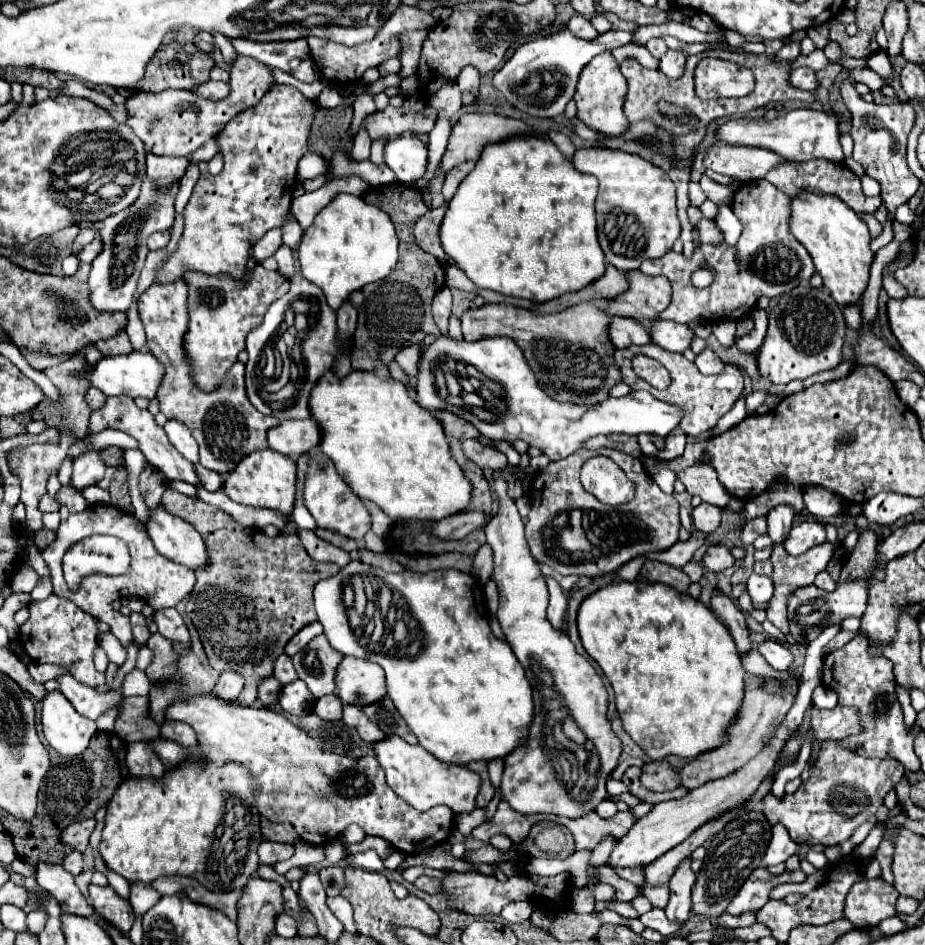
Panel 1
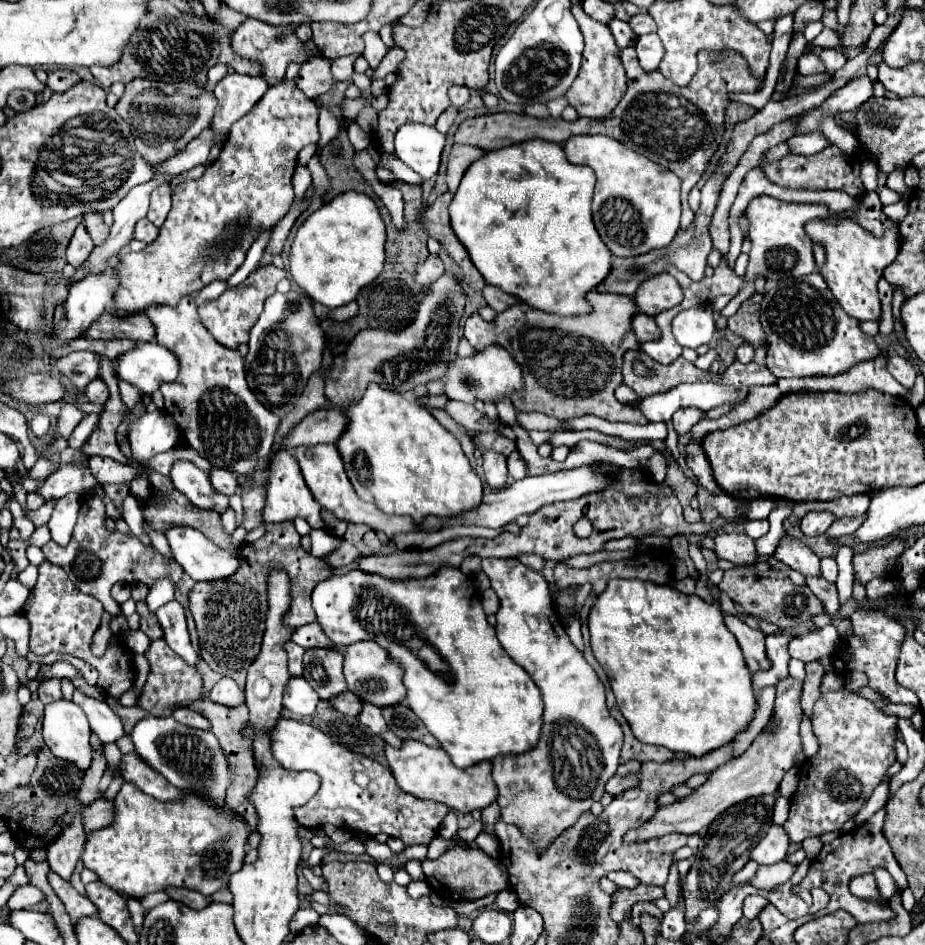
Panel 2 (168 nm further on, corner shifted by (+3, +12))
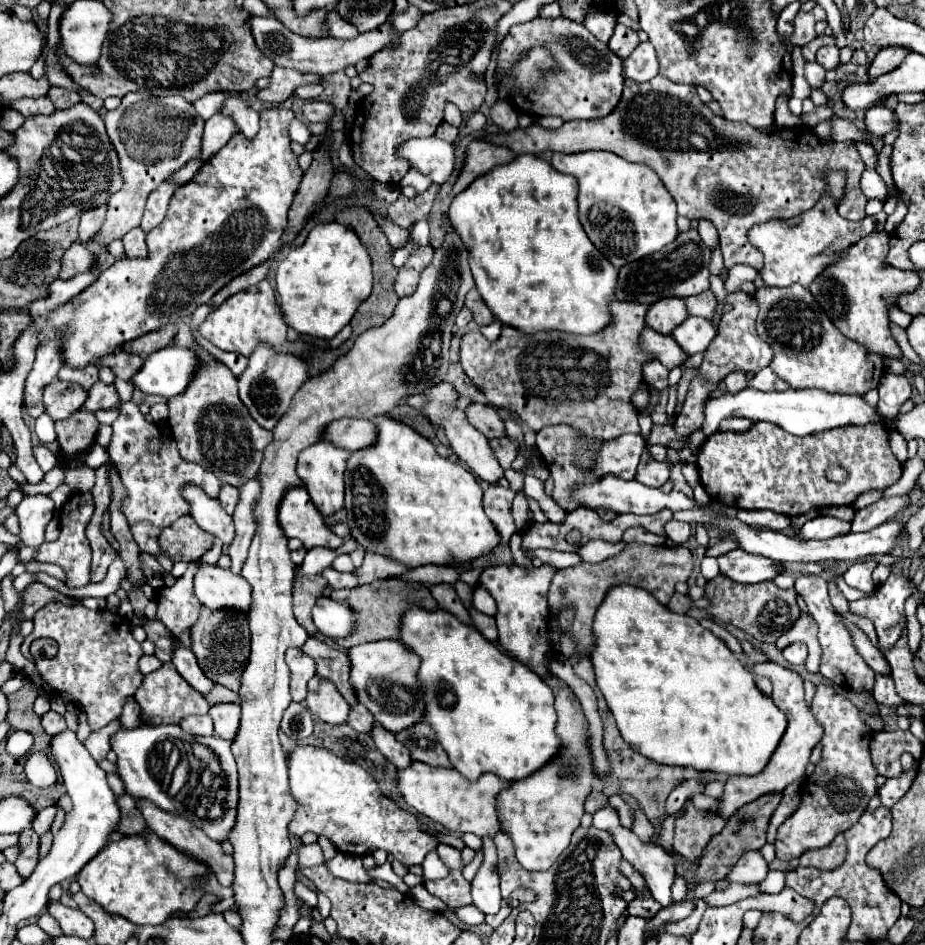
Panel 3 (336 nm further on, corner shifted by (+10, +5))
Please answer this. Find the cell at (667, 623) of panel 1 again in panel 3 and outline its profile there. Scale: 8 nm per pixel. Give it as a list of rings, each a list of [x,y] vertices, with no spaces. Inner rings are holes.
[[[610,587],[596,611],[592,639],[594,651],[590,653],[590,661],[594,665],[596,685],[622,737],[634,751],[664,765],[682,765],[726,775],[756,775],[766,767],[786,731],[786,715],[770,697],[760,693],[754,675],[746,671],[740,657],[694,617],[662,607],[648,591],[640,591],[638,587]]]

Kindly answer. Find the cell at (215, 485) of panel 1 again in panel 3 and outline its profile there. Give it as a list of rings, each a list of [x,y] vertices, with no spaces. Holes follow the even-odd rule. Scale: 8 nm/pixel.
[[[222,485],[222,491],[218,495],[218,501],[220,501],[220,505],[228,513],[232,513],[234,507],[236,507],[236,501],[238,501],[238,489],[236,487],[230,487],[230,485]]]

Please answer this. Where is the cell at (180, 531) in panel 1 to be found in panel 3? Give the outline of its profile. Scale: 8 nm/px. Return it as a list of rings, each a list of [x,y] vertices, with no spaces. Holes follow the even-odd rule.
[[[198,563],[194,591],[200,603],[210,609],[236,609],[242,613],[250,609],[250,583],[218,563]]]

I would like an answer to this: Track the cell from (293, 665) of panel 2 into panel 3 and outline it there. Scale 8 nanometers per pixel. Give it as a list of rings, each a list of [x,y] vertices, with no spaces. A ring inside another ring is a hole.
[[[288,649],[286,651],[286,663],[290,667],[290,693],[294,701],[304,701],[306,697],[306,683],[316,673],[314,661],[304,655],[300,649]]]

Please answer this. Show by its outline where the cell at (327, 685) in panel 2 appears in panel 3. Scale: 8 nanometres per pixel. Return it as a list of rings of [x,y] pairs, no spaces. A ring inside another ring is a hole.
[[[316,675],[308,683],[308,697],[304,703],[318,719],[330,725],[344,723],[350,711],[350,705],[346,703],[346,699],[342,699],[338,687],[334,687],[334,683],[326,679],[318,679]]]

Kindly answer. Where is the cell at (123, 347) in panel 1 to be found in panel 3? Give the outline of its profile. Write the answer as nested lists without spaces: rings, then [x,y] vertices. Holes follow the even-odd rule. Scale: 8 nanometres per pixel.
[[[118,349],[118,351],[110,353],[110,355],[104,355],[100,359],[100,363],[106,363],[106,367],[110,367],[116,377],[120,377],[124,381],[130,381],[132,375],[142,367],[142,357]]]

